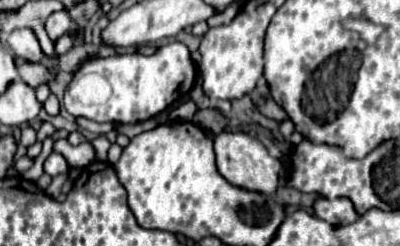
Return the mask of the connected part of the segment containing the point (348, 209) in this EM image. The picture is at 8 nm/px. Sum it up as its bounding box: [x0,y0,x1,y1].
[315,197,359,227]

